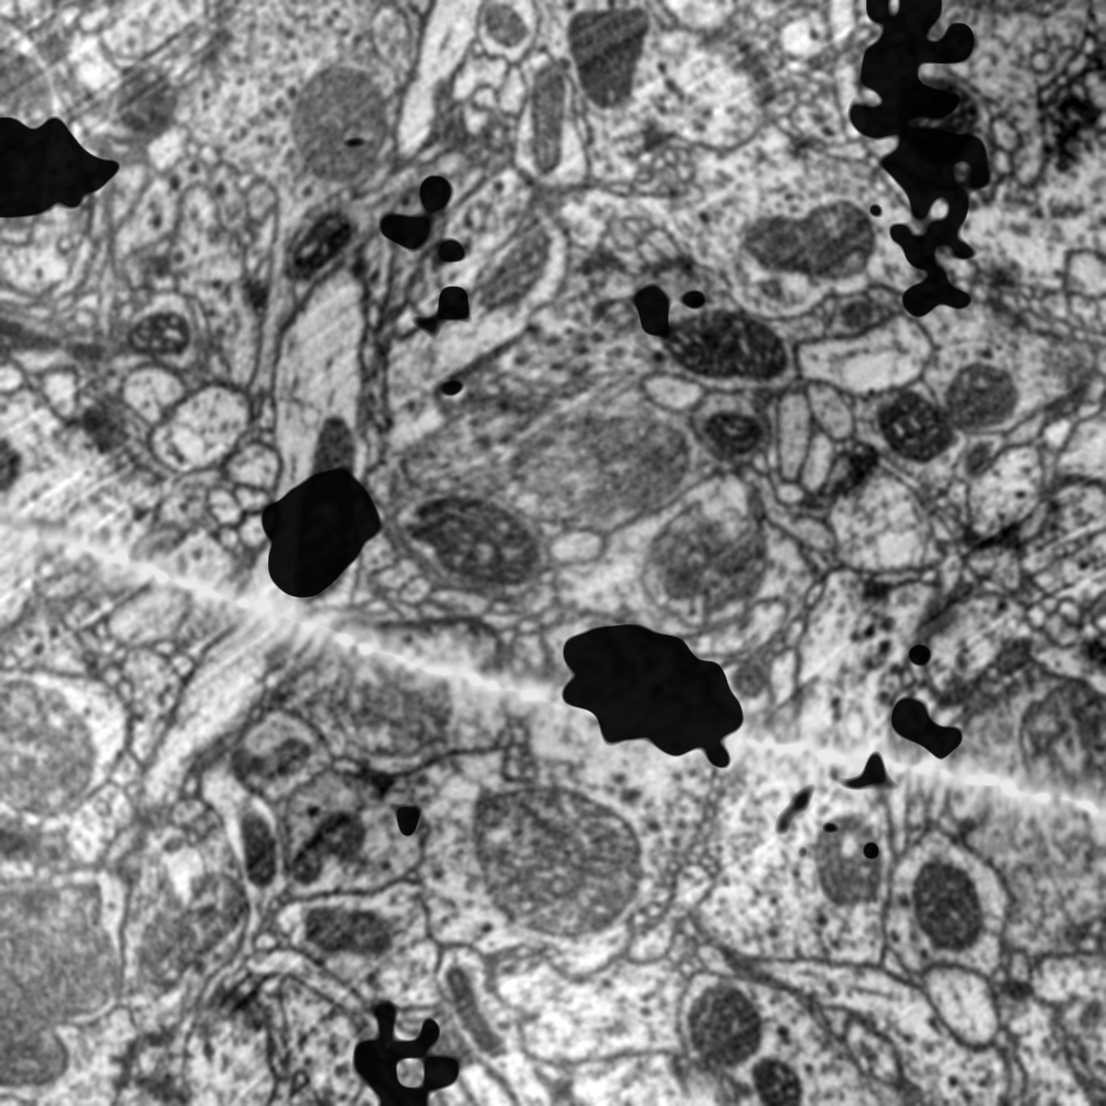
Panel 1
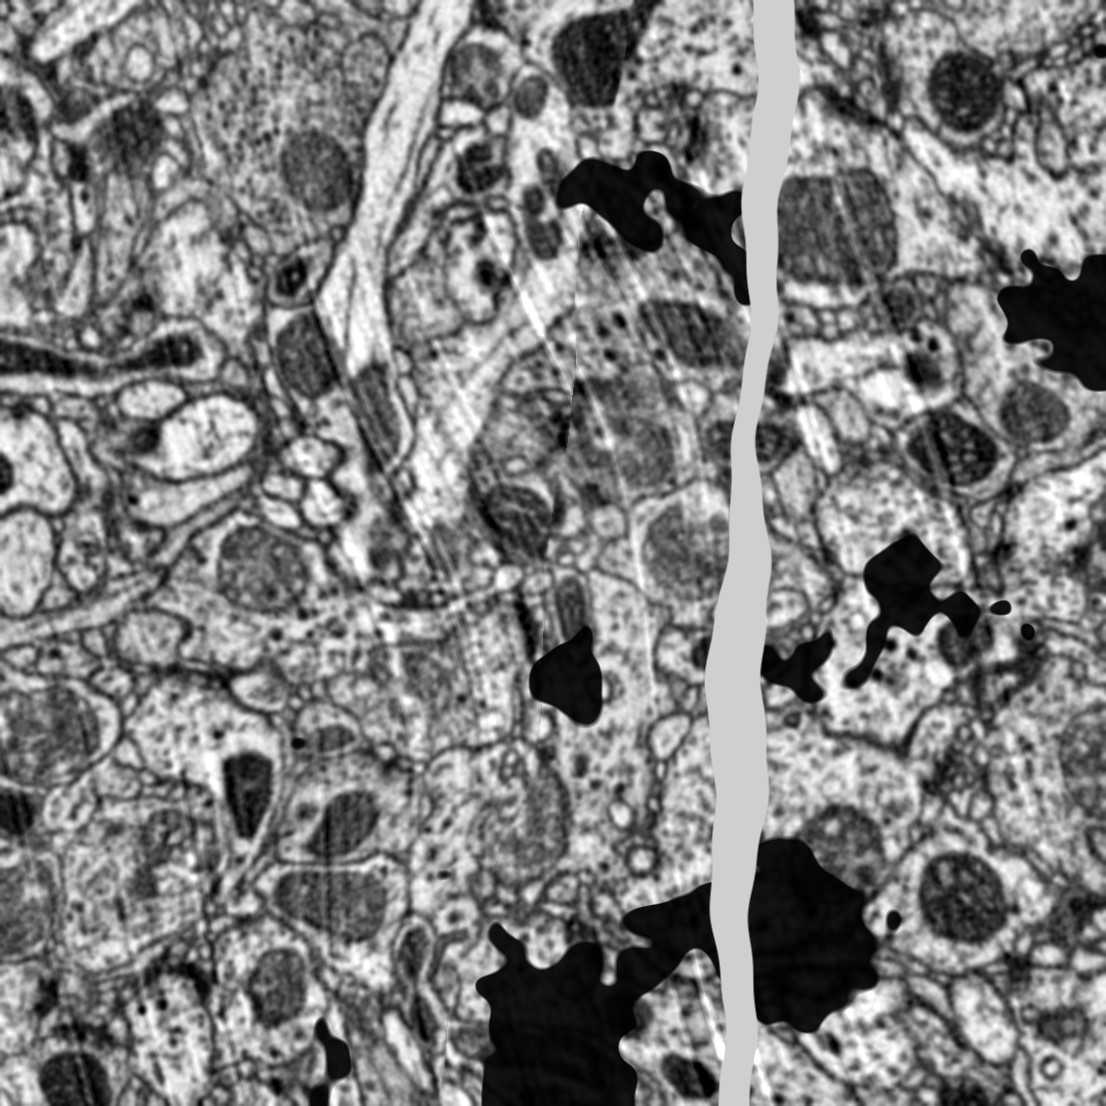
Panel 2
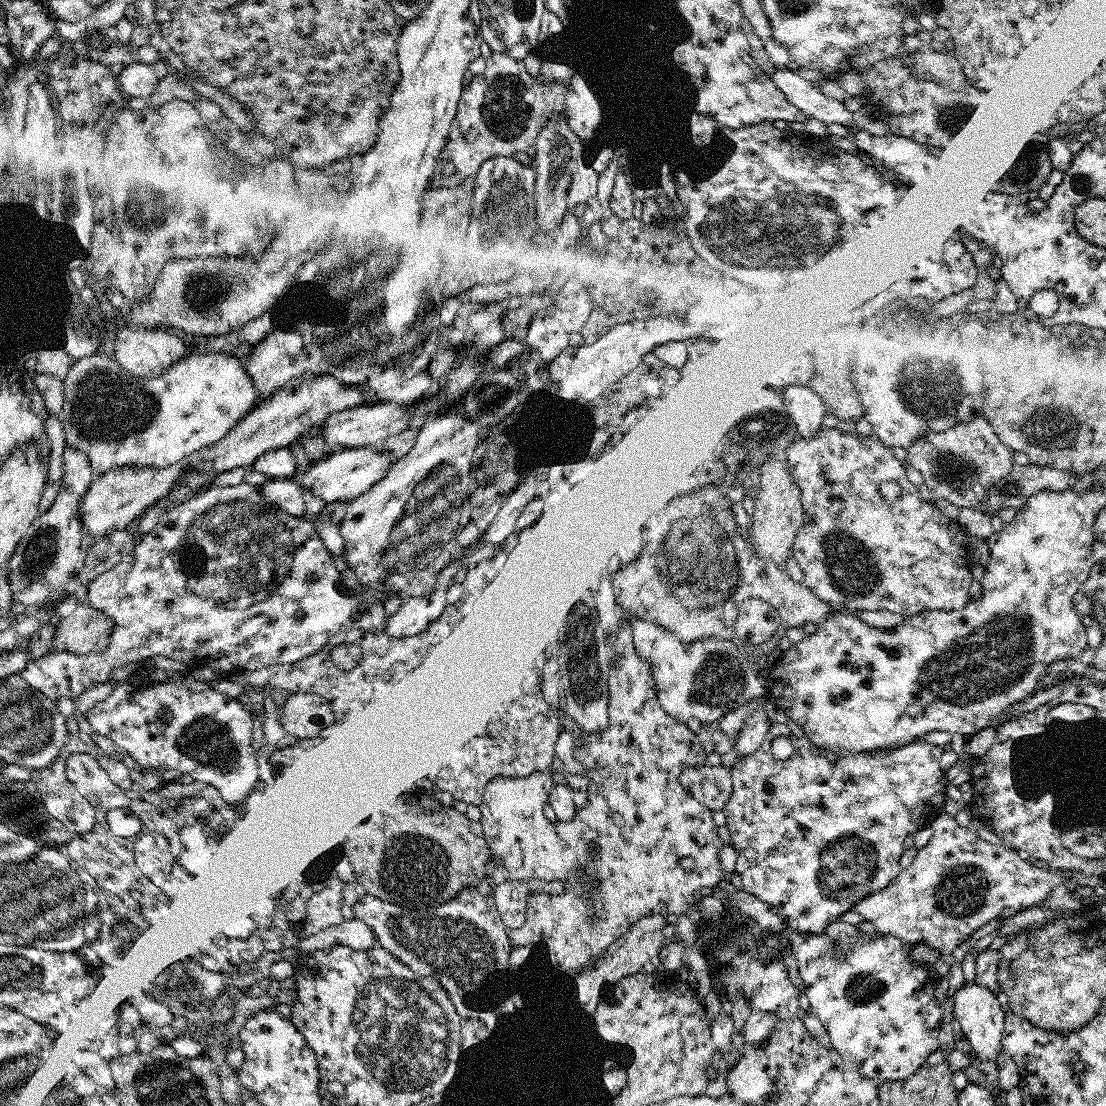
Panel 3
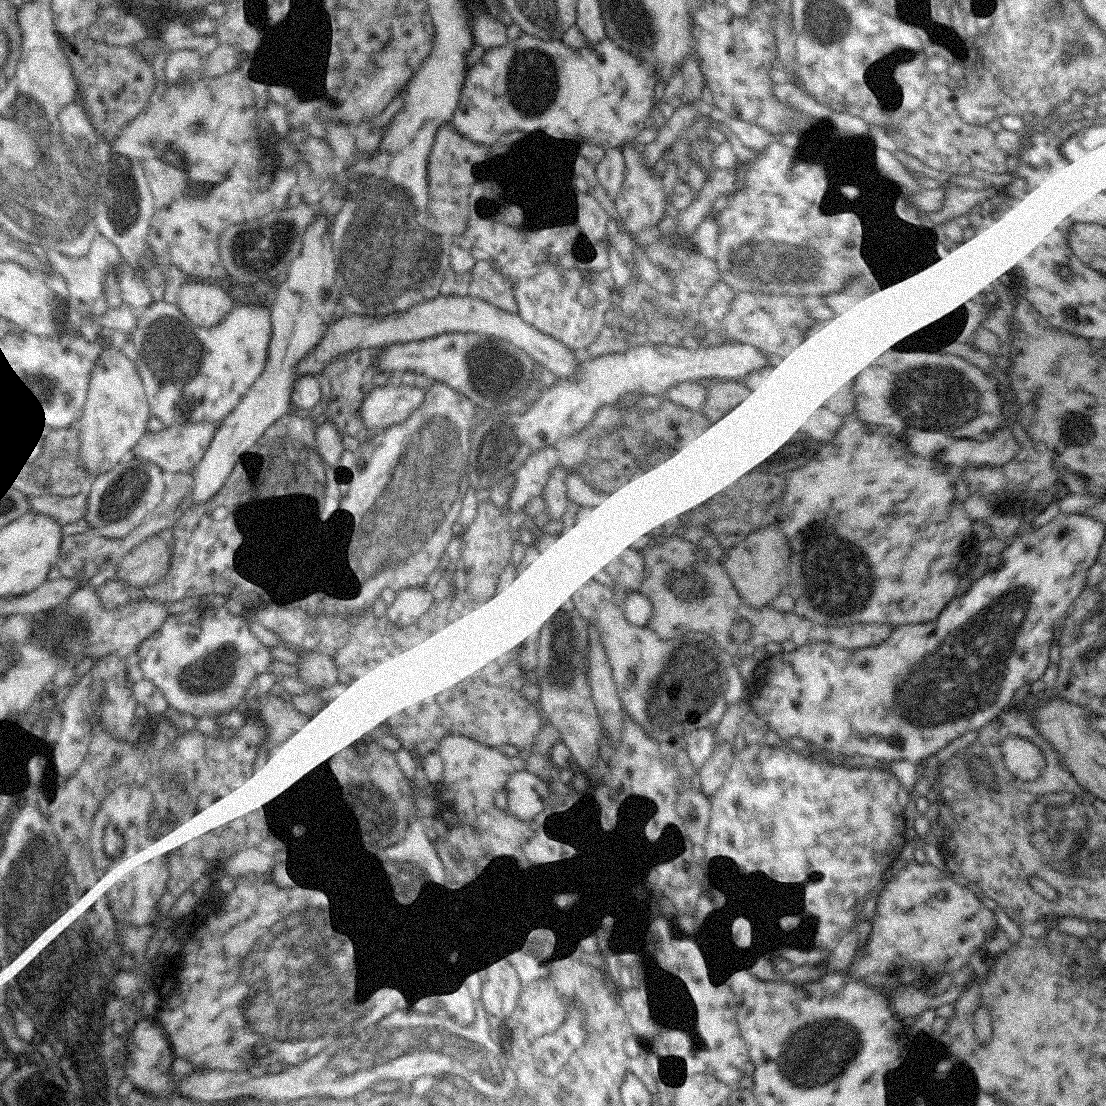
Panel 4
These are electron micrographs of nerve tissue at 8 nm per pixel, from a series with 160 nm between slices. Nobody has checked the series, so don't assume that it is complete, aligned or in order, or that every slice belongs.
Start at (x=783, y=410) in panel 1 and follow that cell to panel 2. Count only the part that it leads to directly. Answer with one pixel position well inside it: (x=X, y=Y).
(x=796, y=479)

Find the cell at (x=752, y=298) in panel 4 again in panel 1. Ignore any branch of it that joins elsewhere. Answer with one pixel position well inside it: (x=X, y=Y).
(x=830, y=412)

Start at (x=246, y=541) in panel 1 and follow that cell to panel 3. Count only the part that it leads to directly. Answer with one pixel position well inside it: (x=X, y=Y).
(x=351, y=475)

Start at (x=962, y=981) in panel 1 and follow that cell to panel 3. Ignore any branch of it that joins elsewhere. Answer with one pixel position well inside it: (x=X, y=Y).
(x=982, y=1015)

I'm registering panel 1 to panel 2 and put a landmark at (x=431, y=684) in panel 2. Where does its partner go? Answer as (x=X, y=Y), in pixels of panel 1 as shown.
(x=404, y=696)

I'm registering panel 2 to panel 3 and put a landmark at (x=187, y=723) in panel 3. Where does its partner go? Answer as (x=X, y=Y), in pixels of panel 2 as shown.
(x=226, y=735)

